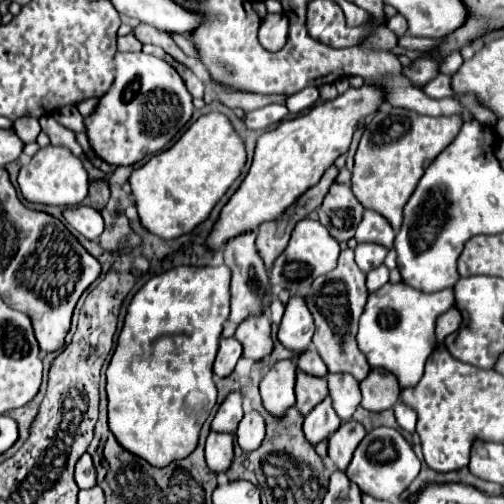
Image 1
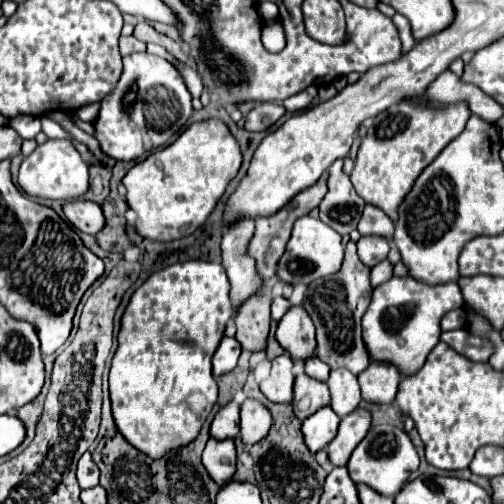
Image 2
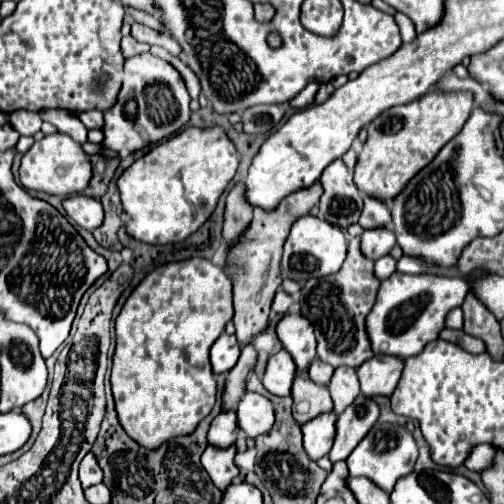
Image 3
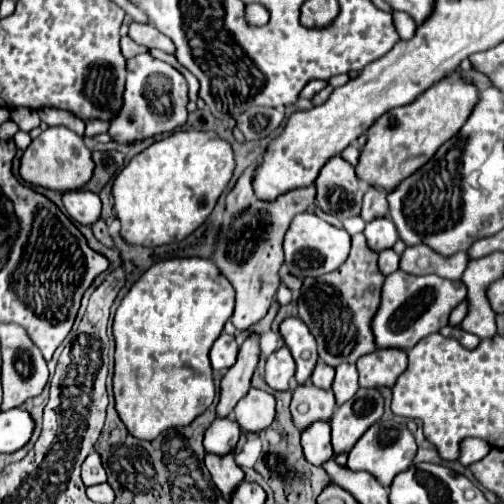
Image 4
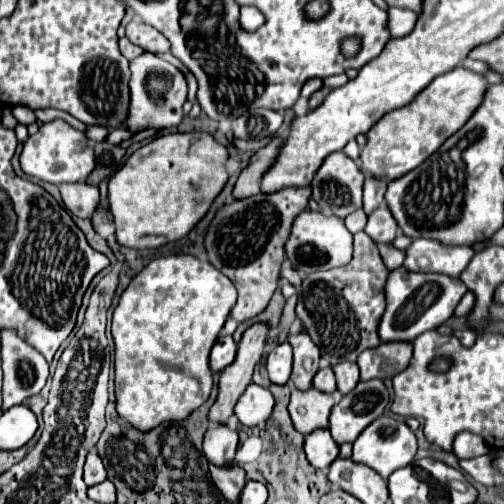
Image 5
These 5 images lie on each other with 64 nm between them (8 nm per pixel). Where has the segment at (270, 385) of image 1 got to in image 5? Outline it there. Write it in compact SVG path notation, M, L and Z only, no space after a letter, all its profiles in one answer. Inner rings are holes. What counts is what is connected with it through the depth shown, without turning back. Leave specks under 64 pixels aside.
M288 342L276 346L276 350L266 360L268 378L272 384L286 384L292 374L292 348Z

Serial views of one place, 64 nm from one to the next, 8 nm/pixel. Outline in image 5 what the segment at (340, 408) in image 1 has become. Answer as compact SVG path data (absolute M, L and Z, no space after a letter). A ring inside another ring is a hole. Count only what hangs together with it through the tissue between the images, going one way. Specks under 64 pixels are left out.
M344 362L344 364L336 364L334 366L334 374L336 374L336 386L340 396L350 394L356 384L358 384L358 368L356 362Z

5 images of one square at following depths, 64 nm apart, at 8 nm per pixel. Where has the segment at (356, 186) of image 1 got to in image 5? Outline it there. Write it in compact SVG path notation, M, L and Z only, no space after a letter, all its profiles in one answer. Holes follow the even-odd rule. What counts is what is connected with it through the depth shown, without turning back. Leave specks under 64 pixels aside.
M462 66L432 80L432 84L420 92L412 104L388 112L370 128L366 134L368 142L360 154L360 172L382 180L396 180L420 166L468 122L484 98L484 88L486 78Z

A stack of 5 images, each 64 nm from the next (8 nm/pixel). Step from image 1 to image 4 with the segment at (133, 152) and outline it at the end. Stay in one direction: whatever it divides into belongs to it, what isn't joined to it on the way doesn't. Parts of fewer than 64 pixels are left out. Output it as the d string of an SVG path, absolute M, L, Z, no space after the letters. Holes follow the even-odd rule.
M148 52L138 54L138 56L134 56L126 62L126 86L124 86L122 98L124 98L124 104L118 110L118 114L110 120L110 128L108 128L108 134L118 144L132 144L132 142L140 142L140 140L146 140L146 138L154 138L154 136L160 136L160 134L166 134L166 132L174 132L176 128L186 124L186 118L188 118L188 110L186 110L188 86L184 84L184 76L174 66L152 58Z

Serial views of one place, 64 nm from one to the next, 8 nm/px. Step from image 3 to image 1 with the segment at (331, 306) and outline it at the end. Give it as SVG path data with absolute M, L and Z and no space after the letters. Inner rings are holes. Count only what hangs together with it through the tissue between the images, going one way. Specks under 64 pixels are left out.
M344 248L338 256L338 266L316 278L308 296L306 304L316 320L316 332L312 338L312 344L316 346L320 358L328 366L330 372L348 372L356 380L364 380L370 372L368 362L364 360L364 354L356 348L356 328L358 328L358 318L364 310L368 298L366 290L366 276L356 268L354 262L354 252L350 248Z

